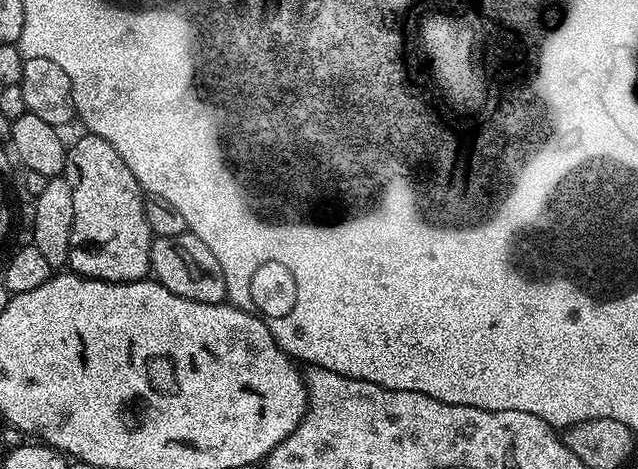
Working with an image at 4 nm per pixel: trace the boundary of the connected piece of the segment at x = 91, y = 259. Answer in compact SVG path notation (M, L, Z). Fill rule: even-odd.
M81 133L76 143L68 146L68 155L62 177L74 192L74 228L70 232L70 252L67 269L82 278L101 278L107 282L137 282L139 278L149 277L150 248L154 237L147 222L146 198L140 188L140 181L126 168L122 156L114 152L114 144L102 140L102 136Z

